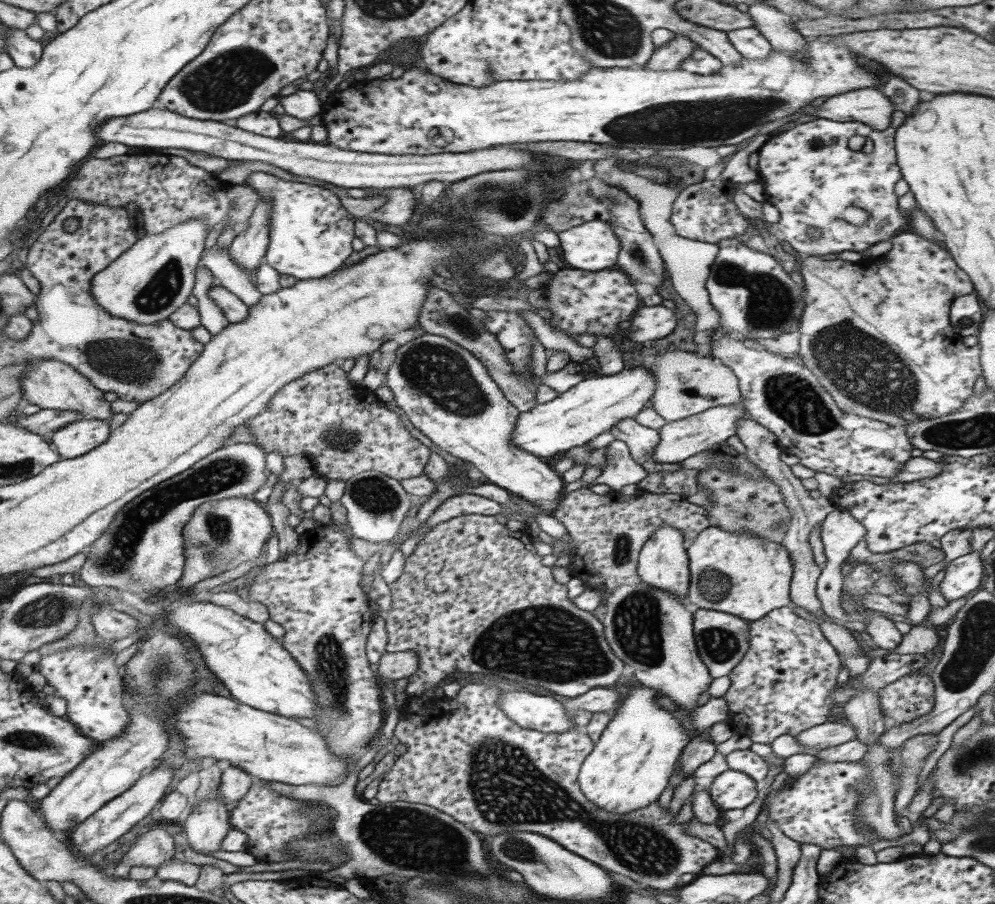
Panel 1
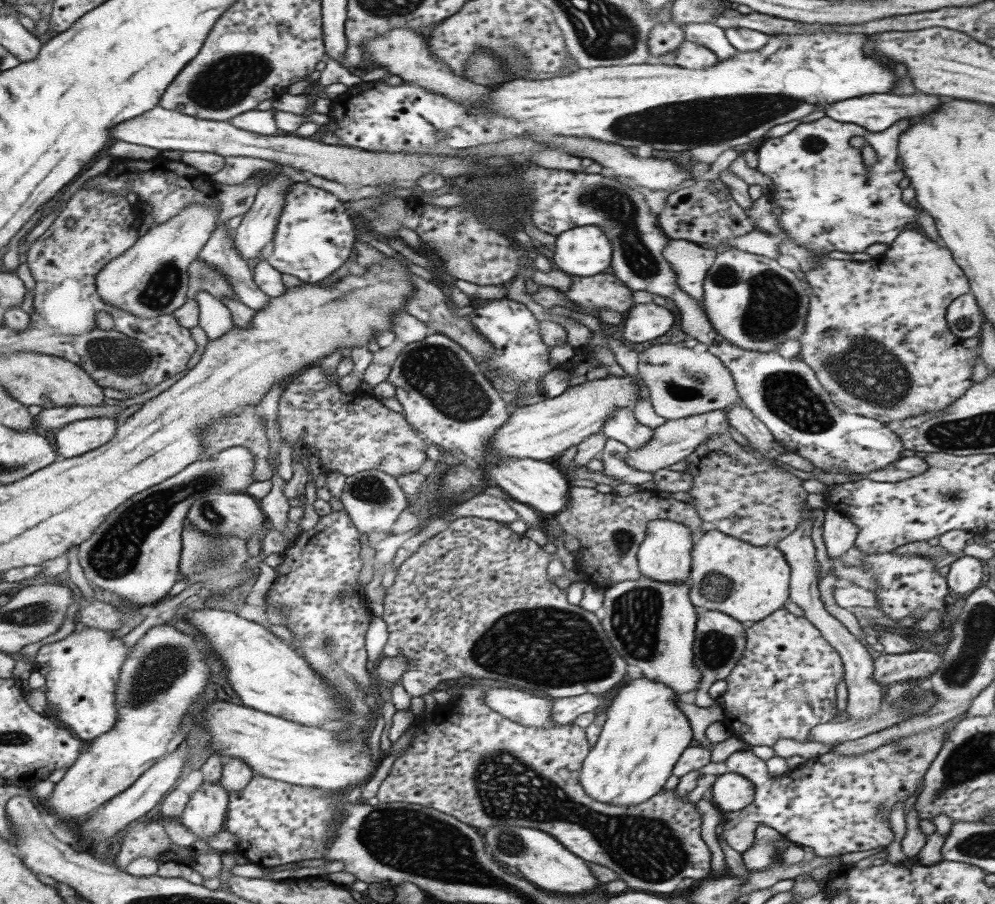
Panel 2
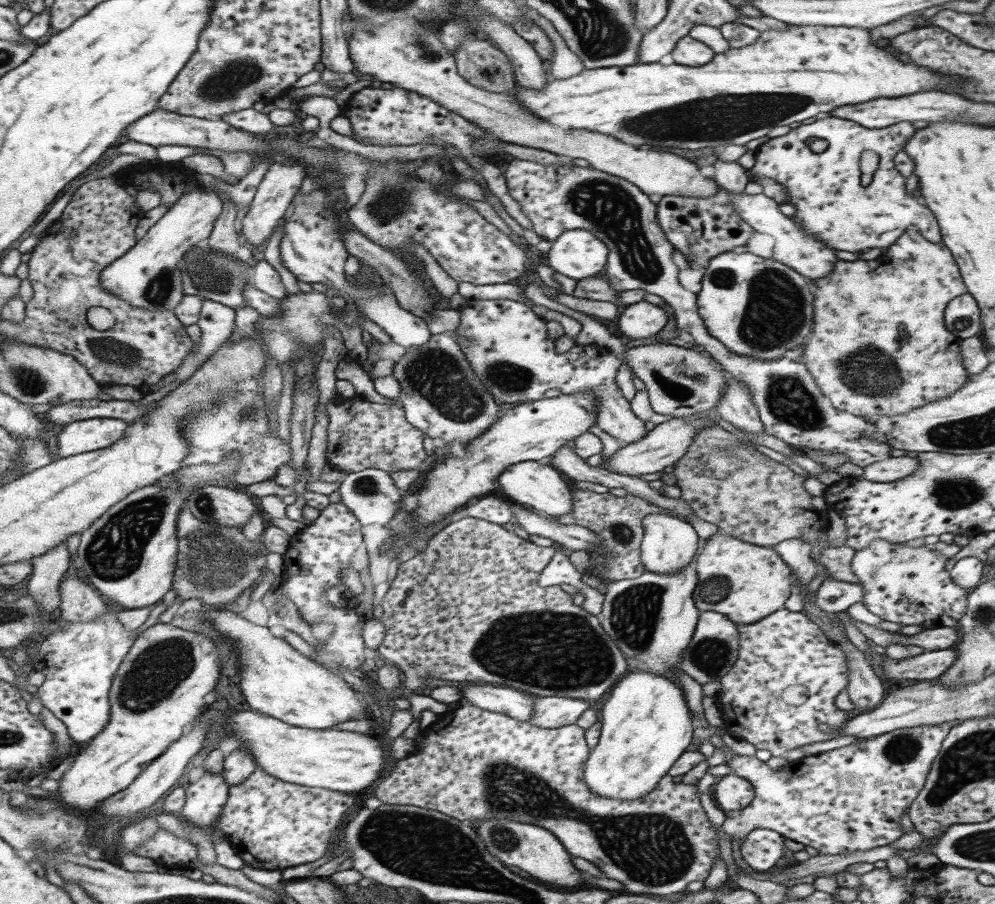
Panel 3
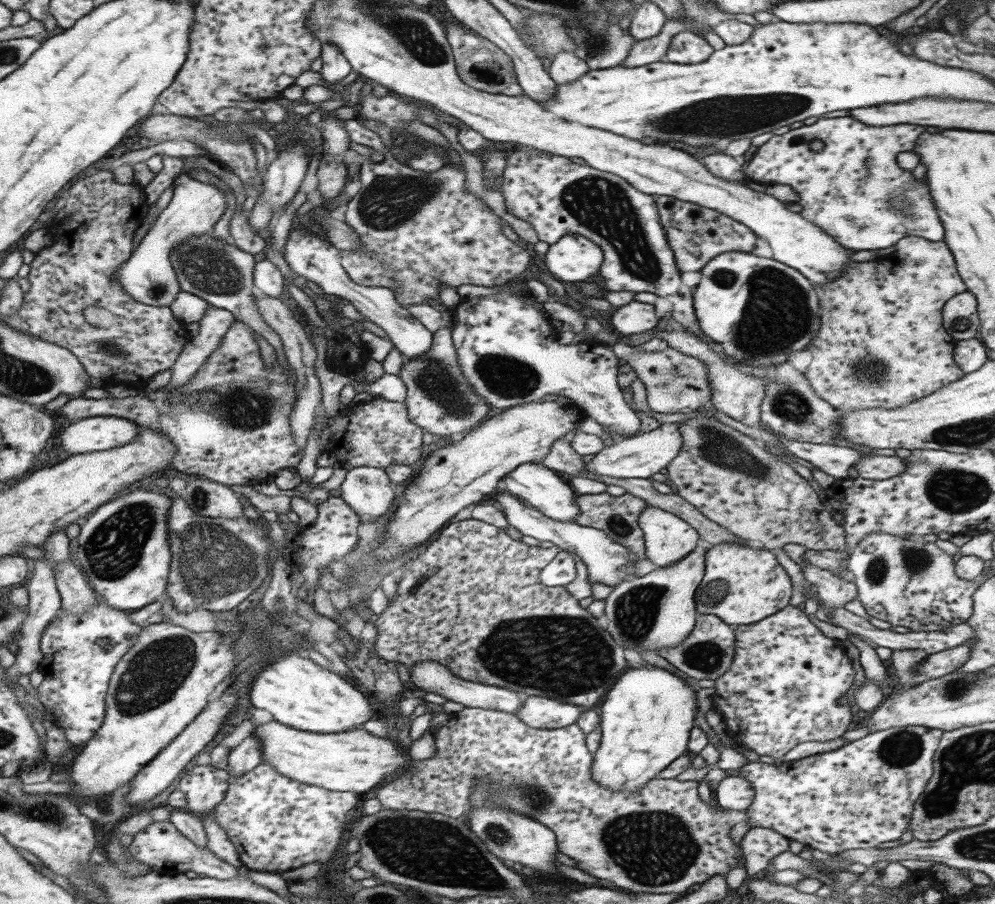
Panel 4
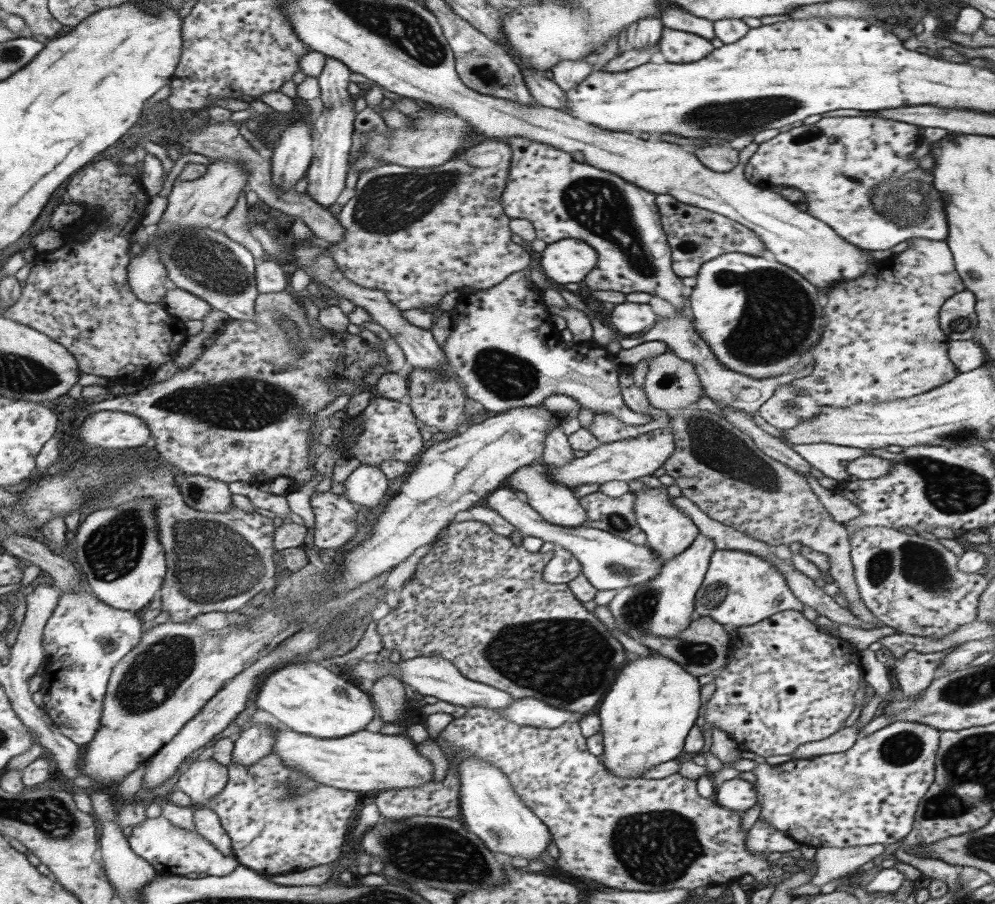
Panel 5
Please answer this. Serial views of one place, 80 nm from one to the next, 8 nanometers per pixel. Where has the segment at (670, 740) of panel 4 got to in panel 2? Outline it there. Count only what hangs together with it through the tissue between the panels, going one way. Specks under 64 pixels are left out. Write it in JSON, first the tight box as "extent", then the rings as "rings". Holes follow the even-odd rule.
{"extent":[578,677,694,806],"rings":[[[637,677],[619,689],[607,706],[596,743],[582,760],[578,781],[589,798],[613,806],[630,806],[649,800],[663,788],[683,749],[694,743],[689,722],[676,707],[675,701],[675,694],[669,687],[648,678]]]}

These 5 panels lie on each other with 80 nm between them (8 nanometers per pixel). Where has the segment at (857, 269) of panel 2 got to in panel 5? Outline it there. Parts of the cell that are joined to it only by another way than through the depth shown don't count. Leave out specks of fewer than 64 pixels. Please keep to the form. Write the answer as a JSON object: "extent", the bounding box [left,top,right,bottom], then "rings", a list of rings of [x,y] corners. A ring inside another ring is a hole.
{"extent":[792,240,963,408],"rings":[[[907,240],[907,242],[909,242],[909,246],[907,246],[903,252],[899,252],[899,254],[895,254],[895,256],[891,256],[891,258],[885,258],[885,260],[877,262],[877,266],[869,268],[869,270],[867,270],[863,276],[859,276],[857,280],[847,280],[845,284],[837,284],[837,286],[833,286],[831,290],[827,290],[827,302],[825,302],[825,306],[822,310],[824,327],[822,328],[819,340],[814,343],[811,348],[813,358],[811,372],[805,377],[792,381],[793,385],[802,389],[821,406],[847,408],[858,402],[875,403],[897,400],[899,398],[909,398],[911,396],[923,394],[932,388],[937,388],[938,386],[945,384],[945,382],[951,380],[958,373],[955,365],[946,355],[946,347],[949,340],[947,336],[945,336],[945,333],[939,328],[937,320],[939,306],[941,306],[947,298],[963,290],[963,284],[961,284],[961,280],[959,280],[959,276],[957,276],[957,272],[955,272],[955,269],[953,268],[951,252],[947,250],[947,244],[945,244],[944,241]]]}

